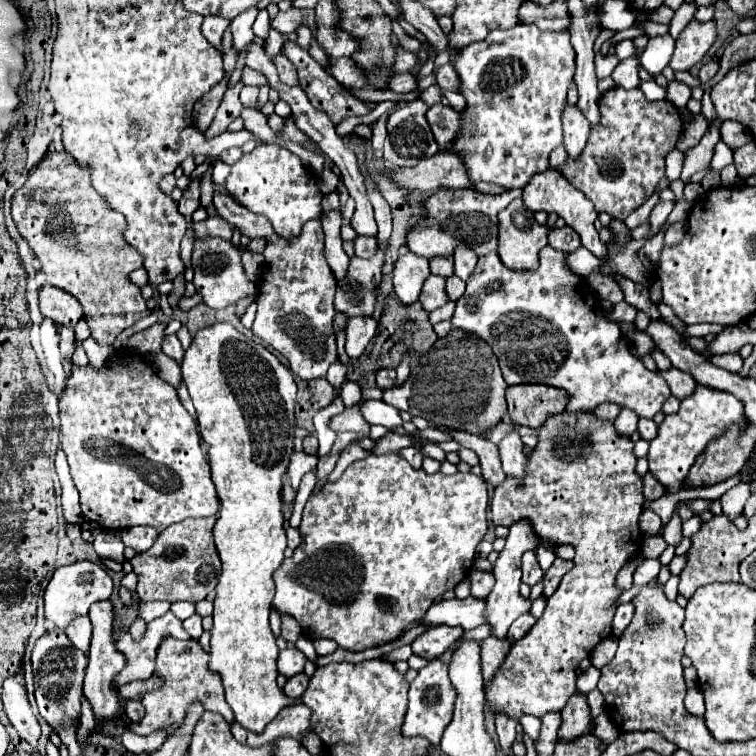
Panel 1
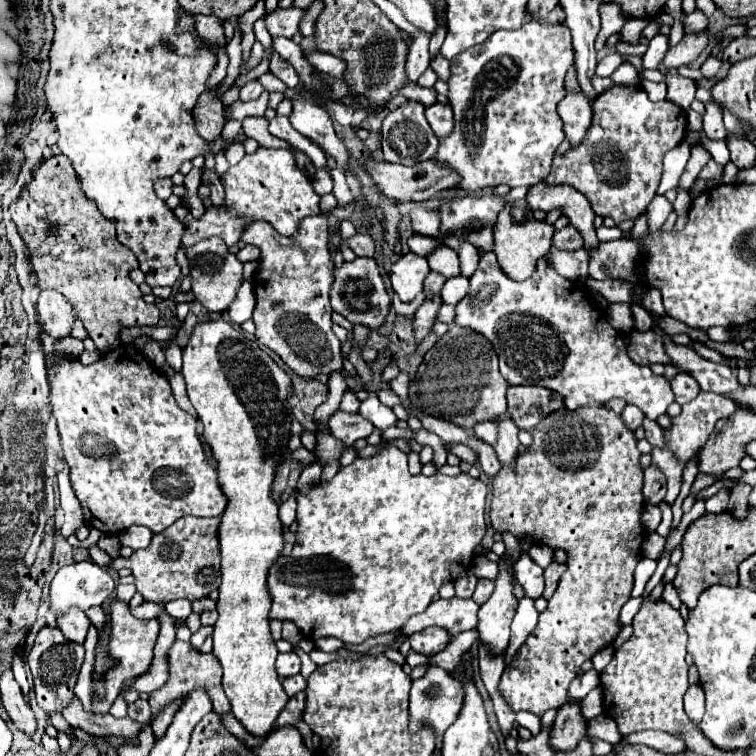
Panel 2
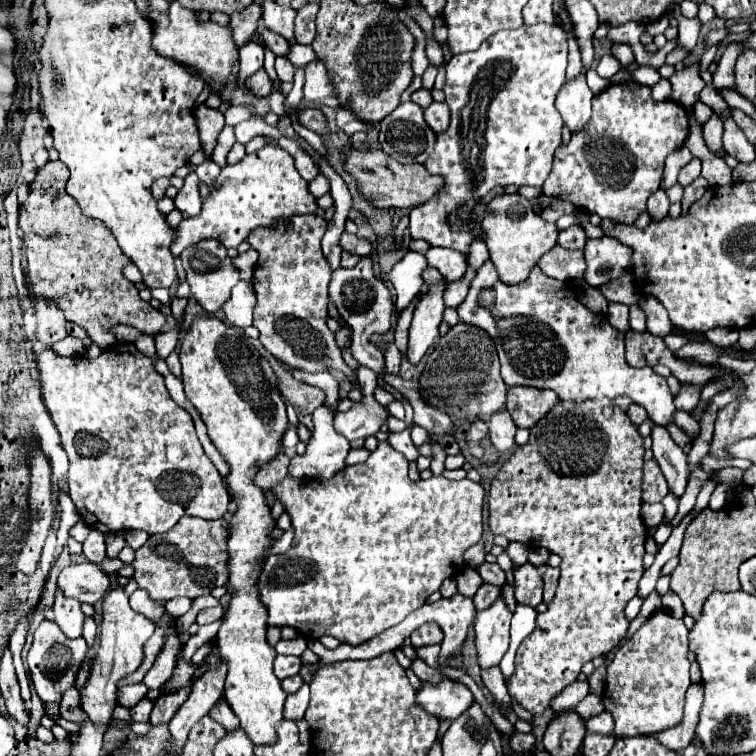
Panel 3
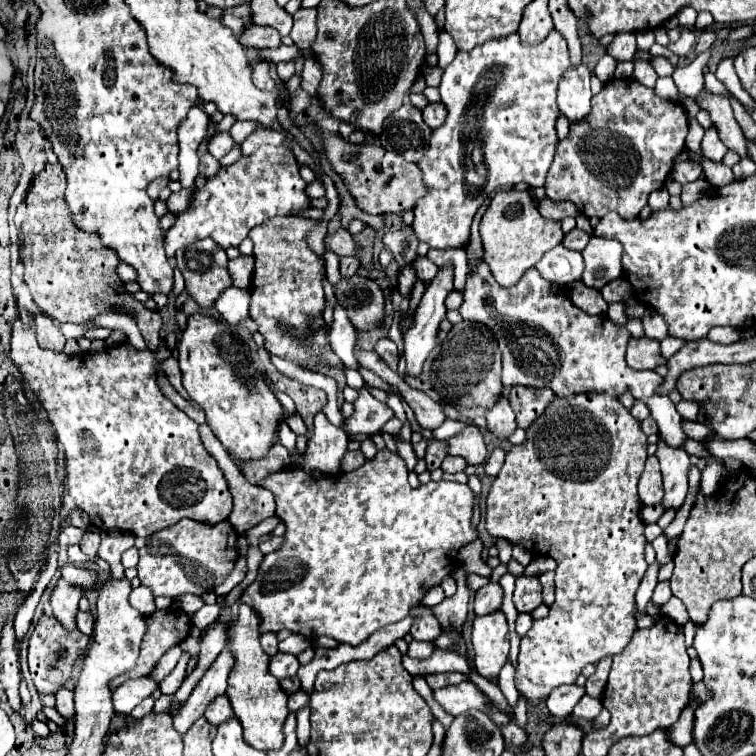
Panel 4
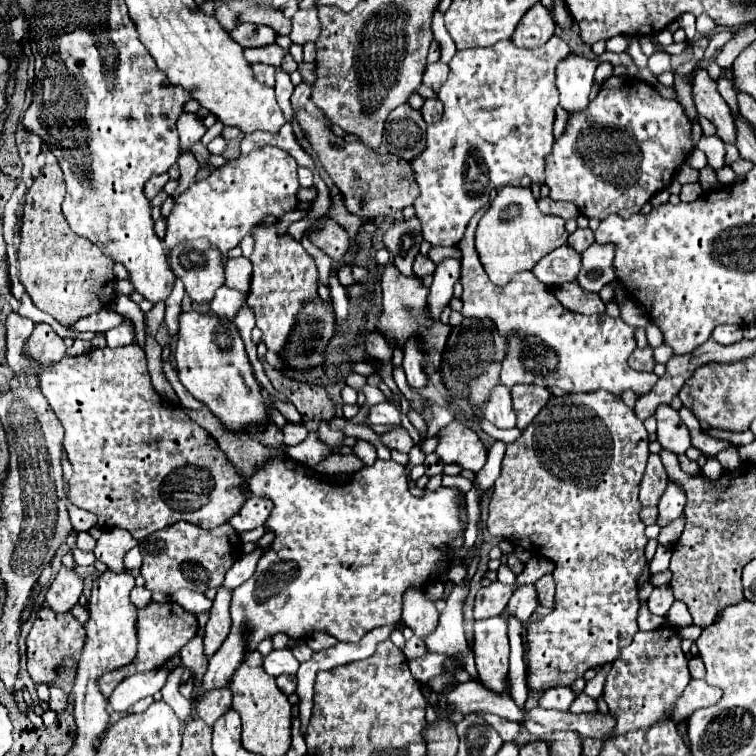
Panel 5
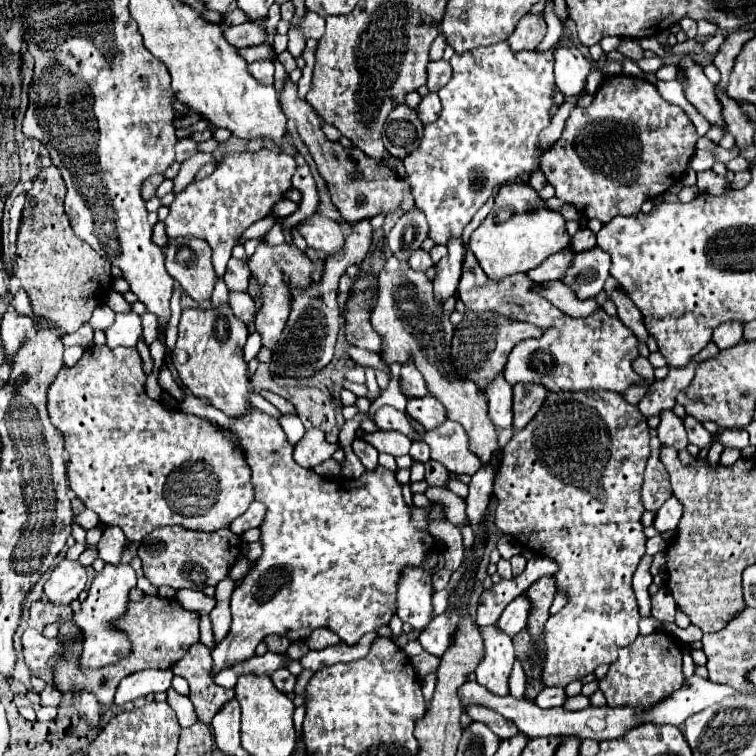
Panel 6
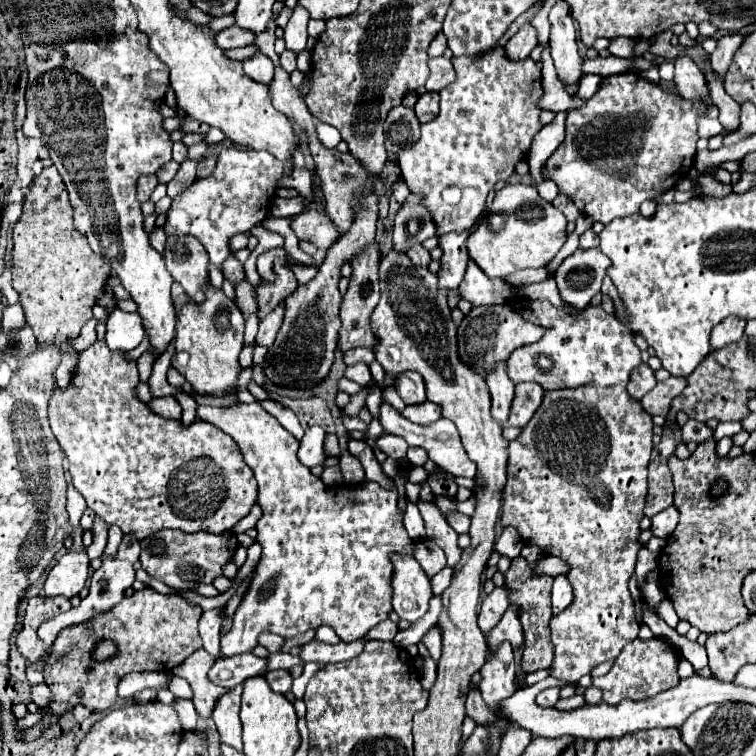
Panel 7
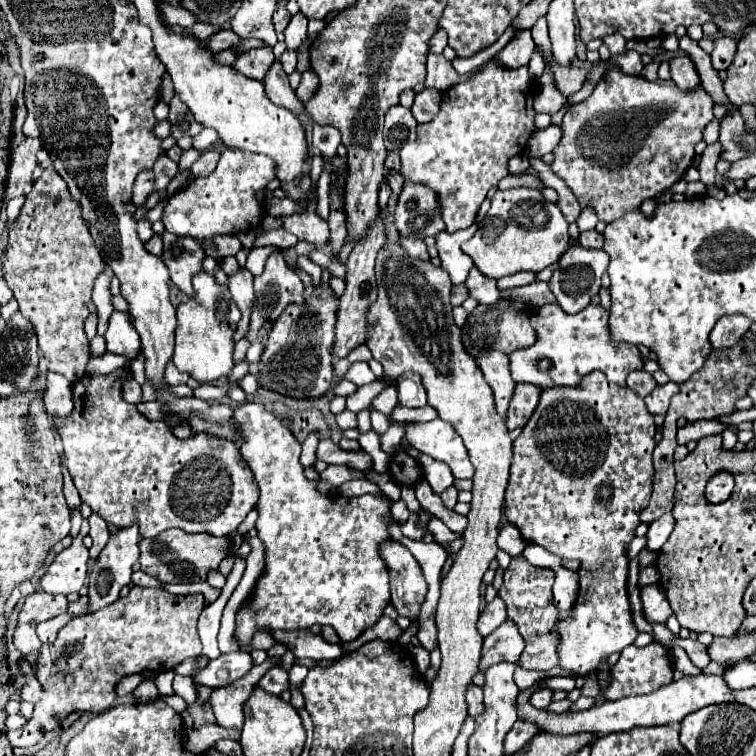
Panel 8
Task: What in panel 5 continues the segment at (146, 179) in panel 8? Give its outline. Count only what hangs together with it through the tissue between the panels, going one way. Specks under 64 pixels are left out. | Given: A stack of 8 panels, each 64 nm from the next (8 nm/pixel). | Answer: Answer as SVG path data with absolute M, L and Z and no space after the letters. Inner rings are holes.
M162 174L162 176L152 176L152 178L146 182L146 186L144 186L144 194L146 194L146 198L152 200L152 198L162 190L162 186L166 184L166 180L168 180L166 174Z

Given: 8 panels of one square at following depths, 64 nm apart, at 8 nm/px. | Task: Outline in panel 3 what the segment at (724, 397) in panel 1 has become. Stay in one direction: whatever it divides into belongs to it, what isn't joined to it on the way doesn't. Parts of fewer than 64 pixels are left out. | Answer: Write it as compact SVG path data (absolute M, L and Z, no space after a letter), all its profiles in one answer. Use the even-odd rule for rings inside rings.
M666 496L664 500L662 500L662 504L664 504L664 508L666 508L666 514L664 514L664 520L662 520L662 524L668 524L668 522L672 522L672 518L676 516L676 510L678 510L678 500L674 498L674 496Z

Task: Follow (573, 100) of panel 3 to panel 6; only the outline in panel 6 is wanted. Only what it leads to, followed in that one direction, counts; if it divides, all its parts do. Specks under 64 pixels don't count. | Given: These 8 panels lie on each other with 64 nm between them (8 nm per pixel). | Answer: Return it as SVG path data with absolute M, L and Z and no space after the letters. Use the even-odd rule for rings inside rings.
M562 32L554 48L554 76L566 98L578 96L584 90L586 76L592 72L592 62L586 60L572 44L568 32Z

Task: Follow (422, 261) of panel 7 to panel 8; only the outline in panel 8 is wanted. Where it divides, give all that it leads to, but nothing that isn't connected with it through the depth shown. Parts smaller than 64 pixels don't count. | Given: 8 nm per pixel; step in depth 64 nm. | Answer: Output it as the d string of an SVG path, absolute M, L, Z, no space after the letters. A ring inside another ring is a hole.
M402 236L402 238L400 238L400 244L402 244L402 248L404 248L410 256L428 260L428 252L426 252L424 240L414 240L414 236Z

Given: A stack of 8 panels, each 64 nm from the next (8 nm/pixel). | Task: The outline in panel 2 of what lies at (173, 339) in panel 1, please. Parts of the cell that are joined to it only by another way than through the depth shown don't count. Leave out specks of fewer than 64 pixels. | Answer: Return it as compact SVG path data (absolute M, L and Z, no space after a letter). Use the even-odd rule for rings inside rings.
M172 342L172 344L168 344L168 346L164 348L164 354L166 354L168 366L170 366L172 370L180 372L180 368L182 368L182 348L180 348L176 342Z

